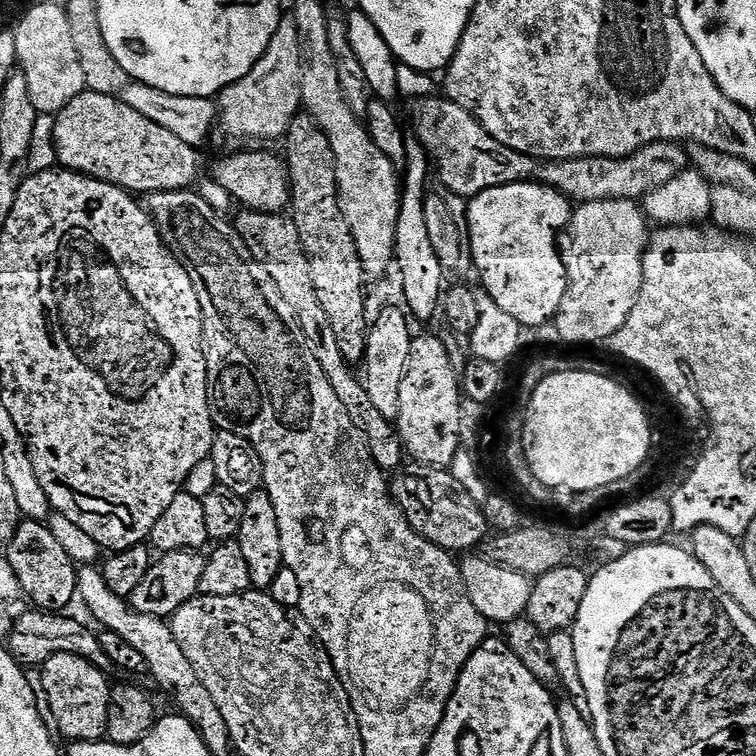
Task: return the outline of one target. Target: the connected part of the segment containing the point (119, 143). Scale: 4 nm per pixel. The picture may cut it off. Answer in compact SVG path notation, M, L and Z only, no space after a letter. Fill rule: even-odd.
M85 90L55 113L54 120L56 125L52 128L52 136L56 139L56 156L60 159L57 161L59 167L69 172L81 172L84 176L93 176L95 180L105 180L133 194L182 192L191 189L201 179L200 171L204 168L200 161L201 149L195 144L182 142L182 138L170 134L170 130L158 126L158 122L150 122L150 118L138 114L138 110L131 108L120 96Z

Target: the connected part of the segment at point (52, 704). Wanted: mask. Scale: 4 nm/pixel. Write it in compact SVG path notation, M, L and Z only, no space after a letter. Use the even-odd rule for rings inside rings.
M54 654L54 658L46 661L39 672L39 687L42 689L43 699L44 696L48 699L47 711L50 713L51 723L59 735L61 732L65 736L65 741L103 740L107 737L112 688L105 673L95 668L86 658L74 654Z

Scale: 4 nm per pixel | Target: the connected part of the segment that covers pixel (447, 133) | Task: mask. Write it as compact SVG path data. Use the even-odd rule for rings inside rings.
M447 98L417 99L412 108L412 128L415 139L428 151L429 157L434 161L434 168L440 171L440 180L456 196L471 198L482 190L490 190L507 184L523 184L536 181L541 184L549 184L557 188L561 194L577 205L590 202L602 202L603 200L635 200L643 201L658 186L666 186L670 178L678 178L678 174L689 167L685 149L679 143L659 140L653 144L642 146L629 156L583 156L582 158L570 158L569 160L535 160L533 156L518 154L518 150L510 150L510 146L502 146L498 138L494 138L481 126L479 120L475 120L462 106Z

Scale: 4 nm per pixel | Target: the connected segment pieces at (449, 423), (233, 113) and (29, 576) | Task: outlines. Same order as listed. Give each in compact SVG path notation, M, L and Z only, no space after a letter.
M417 335L412 342L410 362L402 382L400 405L394 422L407 455L413 461L429 468L447 469L451 465L456 452L462 447L461 401L461 377L451 365L443 339L439 335Z
M291 18L281 19L270 46L250 74L225 88L218 97L218 124L236 140L276 140L285 135L293 116L302 108L302 58L298 26Z
M25 519L14 534L14 538L6 546L6 555L10 566L14 566L14 574L18 574L20 589L25 597L33 600L40 610L64 610L71 600L77 599L76 561L66 554L66 549L54 538L51 527L47 523Z

